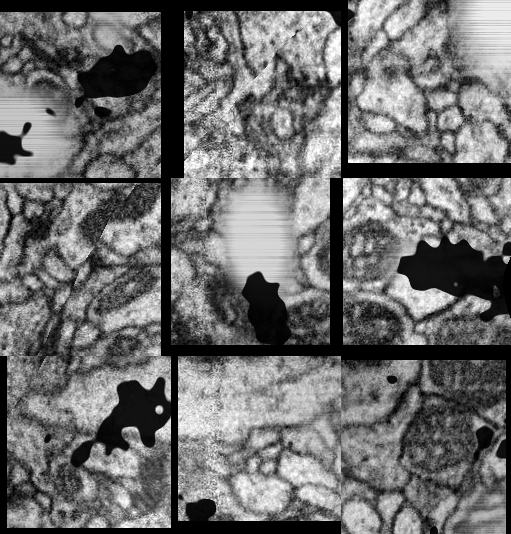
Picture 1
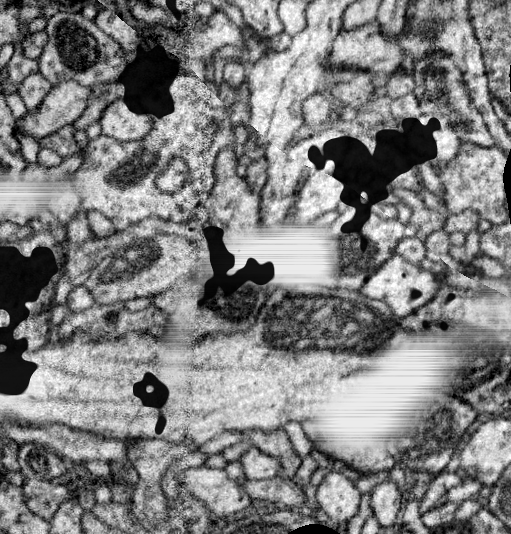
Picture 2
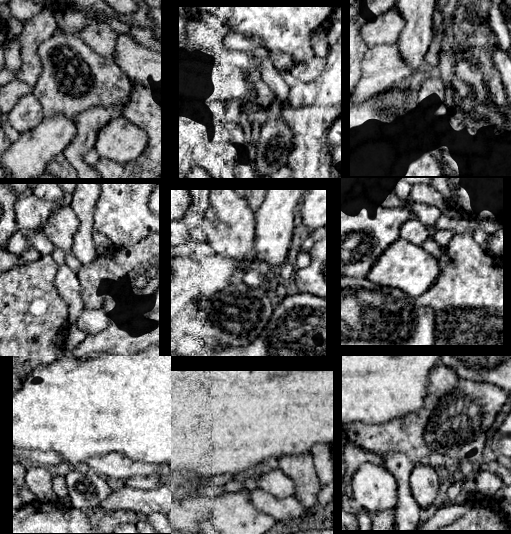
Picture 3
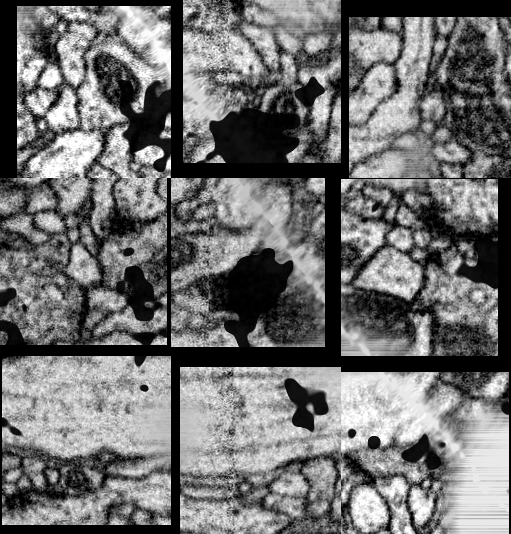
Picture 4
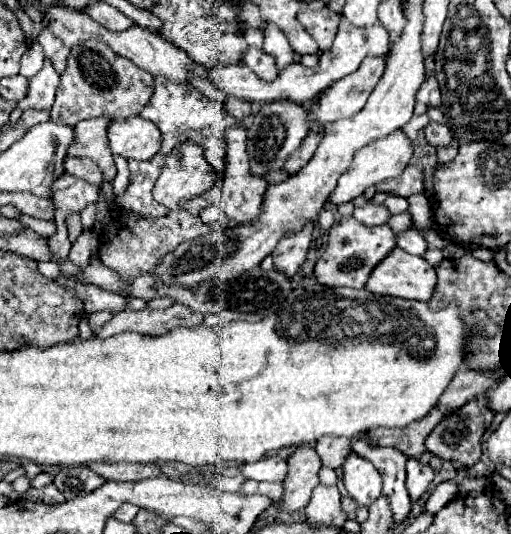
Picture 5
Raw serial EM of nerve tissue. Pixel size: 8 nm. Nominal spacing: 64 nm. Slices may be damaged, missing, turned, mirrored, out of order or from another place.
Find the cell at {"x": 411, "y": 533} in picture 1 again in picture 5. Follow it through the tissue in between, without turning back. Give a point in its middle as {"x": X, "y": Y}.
{"x": 418, "y": 477}

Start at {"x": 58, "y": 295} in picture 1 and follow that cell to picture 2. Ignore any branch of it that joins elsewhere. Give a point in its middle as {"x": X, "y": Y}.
{"x": 78, "y": 231}

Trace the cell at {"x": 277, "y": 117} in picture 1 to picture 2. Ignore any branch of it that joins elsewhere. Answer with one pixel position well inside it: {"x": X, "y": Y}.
{"x": 235, "y": 74}

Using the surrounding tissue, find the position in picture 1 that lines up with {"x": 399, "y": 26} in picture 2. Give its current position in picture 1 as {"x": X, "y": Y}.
{"x": 436, "y": 38}

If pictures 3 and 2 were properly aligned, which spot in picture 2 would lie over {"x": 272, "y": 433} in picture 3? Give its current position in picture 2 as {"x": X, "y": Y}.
{"x": 250, "y": 411}

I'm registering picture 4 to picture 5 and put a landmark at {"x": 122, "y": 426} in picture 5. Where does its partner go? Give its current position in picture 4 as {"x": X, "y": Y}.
{"x": 128, "y": 421}

